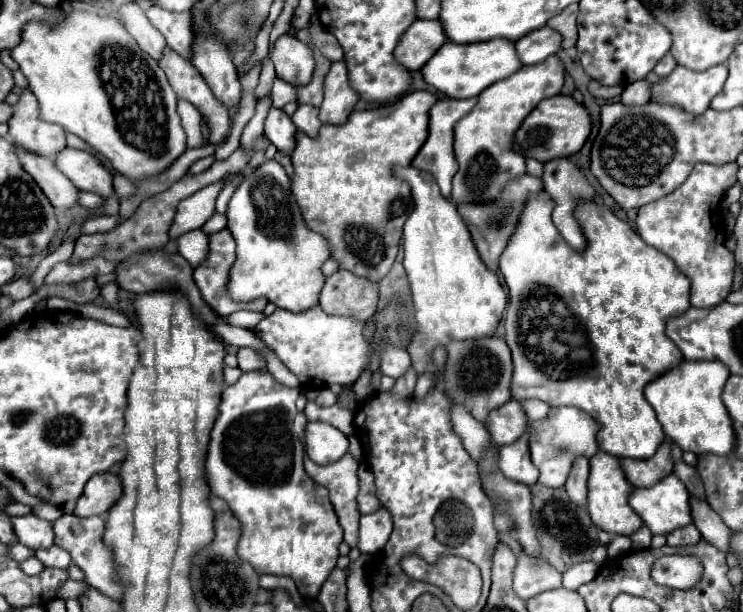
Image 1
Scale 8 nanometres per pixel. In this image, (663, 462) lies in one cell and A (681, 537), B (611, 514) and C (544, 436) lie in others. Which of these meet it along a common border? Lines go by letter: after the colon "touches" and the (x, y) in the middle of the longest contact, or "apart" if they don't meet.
A: apart
B: touches (625, 473)
C: apart

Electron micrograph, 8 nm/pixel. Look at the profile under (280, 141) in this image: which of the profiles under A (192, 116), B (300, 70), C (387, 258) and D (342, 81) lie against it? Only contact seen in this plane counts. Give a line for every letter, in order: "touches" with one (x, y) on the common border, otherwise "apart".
A: apart
B: apart
C: touches (295, 143)
D: apart

